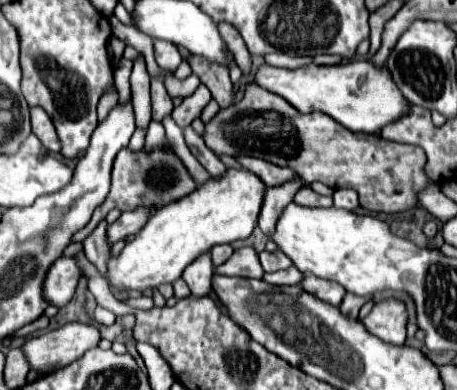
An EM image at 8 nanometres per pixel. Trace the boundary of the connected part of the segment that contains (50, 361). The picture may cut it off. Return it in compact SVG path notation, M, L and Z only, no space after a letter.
M67 322L57 330L49 330L49 332L41 334L41 336L35 336L35 338L27 340L21 348L23 348L31 368L41 370L43 374L47 374L51 370L57 370L57 368L63 368L63 366L71 364L75 358L81 358L87 350L97 348L99 340L101 340L101 334L99 334L99 330L95 326L81 324L81 322Z

